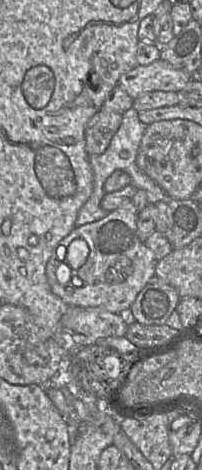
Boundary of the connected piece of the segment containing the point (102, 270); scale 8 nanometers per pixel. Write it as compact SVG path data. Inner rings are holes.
M131 199L102 219L75 227L52 250L46 276L52 292L69 307L99 307L126 314L138 293L155 275L158 262L137 235L138 211Z

